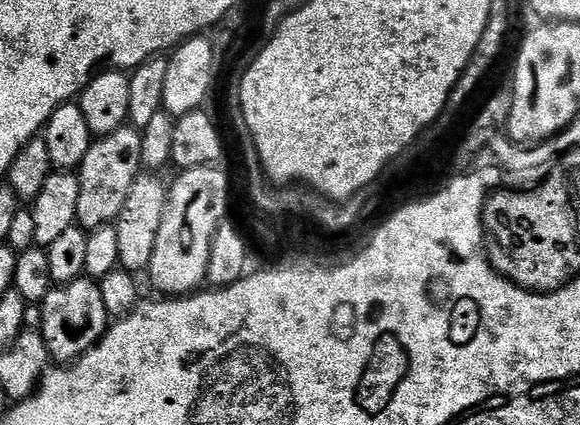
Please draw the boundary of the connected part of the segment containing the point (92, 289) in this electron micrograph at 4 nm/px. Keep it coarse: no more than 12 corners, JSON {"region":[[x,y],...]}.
{"region":[[83,276],[55,285],[40,333],[55,363],[108,329],[104,296]]}

